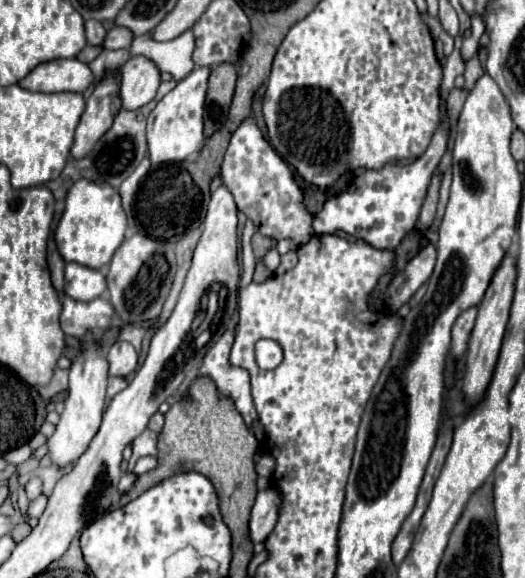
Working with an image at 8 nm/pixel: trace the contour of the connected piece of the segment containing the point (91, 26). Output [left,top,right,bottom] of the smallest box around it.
[86,19,106,47]

